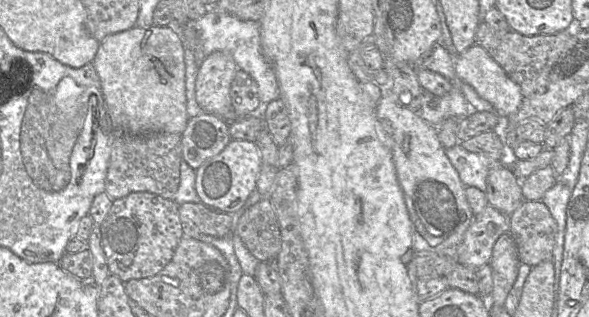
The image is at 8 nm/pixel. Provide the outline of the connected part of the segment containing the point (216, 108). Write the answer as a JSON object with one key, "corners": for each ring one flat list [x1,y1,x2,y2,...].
{"corners":[[224,51,207,55,198,67,195,82,196,101,204,112,219,116,229,123,237,118,231,103,231,83,238,67]]}

